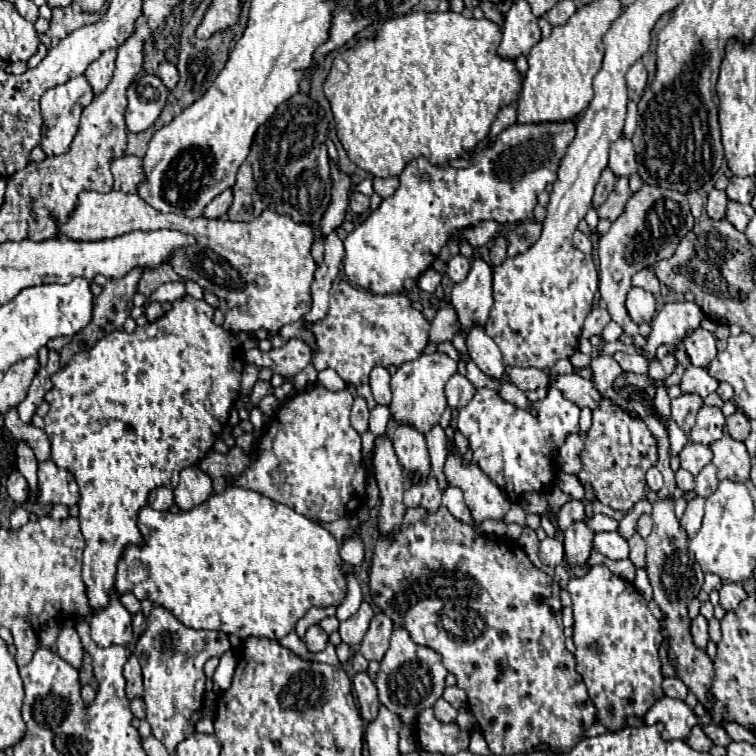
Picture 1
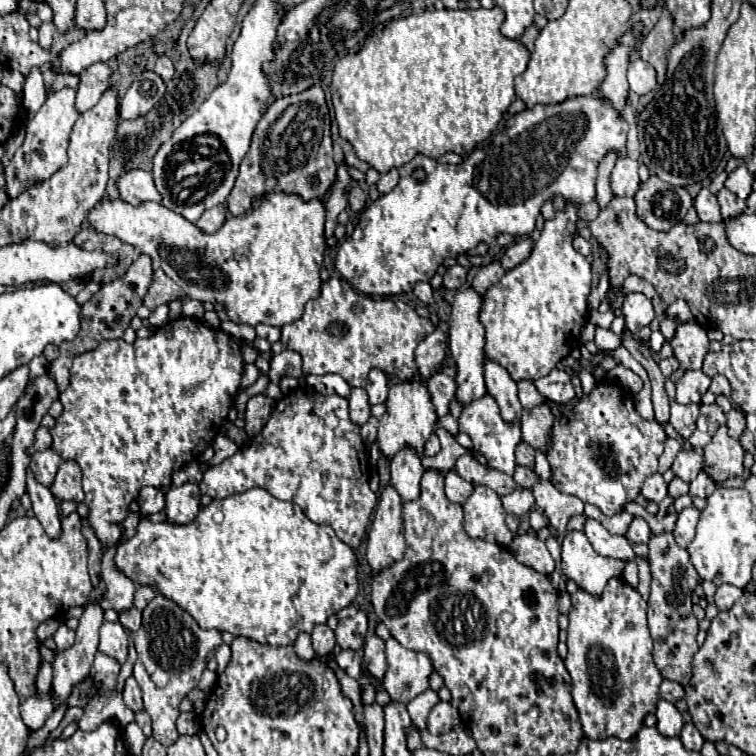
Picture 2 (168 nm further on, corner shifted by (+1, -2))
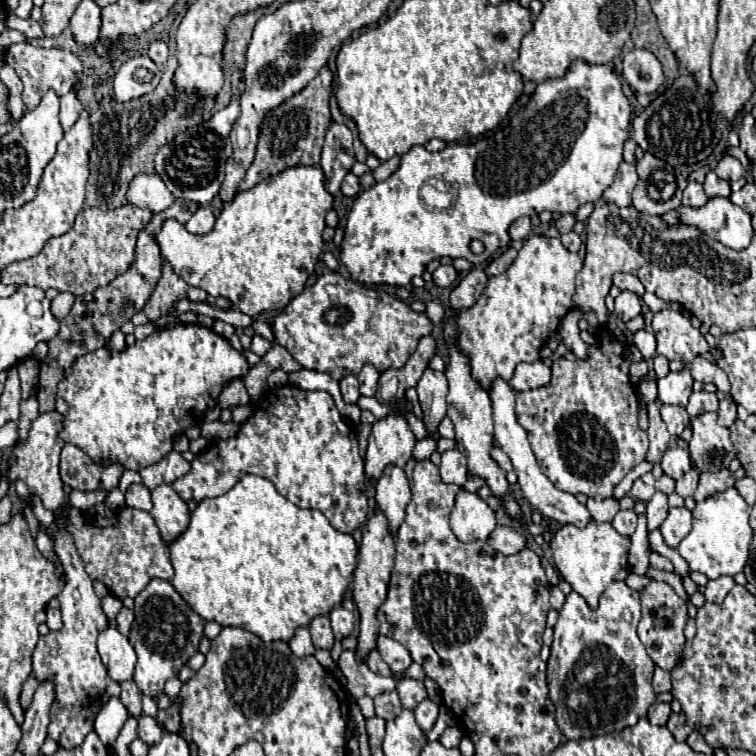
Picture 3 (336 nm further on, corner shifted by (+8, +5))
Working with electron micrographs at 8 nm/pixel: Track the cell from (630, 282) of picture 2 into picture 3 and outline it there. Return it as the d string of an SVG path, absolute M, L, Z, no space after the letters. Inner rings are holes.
M624 272L614 274L614 286L618 286L620 290L630 290L630 292L634 292L638 296L644 294L642 282L636 276L632 276L632 274L624 274Z

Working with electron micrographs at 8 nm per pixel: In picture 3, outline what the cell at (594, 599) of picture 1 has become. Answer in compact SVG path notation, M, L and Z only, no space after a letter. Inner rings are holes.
M618 580L606 588L598 608L588 608L578 592L570 592L558 614L546 682L564 738L594 738L634 726L656 702L652 690L654 662L636 634L640 594Z

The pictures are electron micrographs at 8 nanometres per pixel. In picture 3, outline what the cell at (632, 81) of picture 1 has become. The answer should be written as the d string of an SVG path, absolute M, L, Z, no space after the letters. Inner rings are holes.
M634 48L622 58L624 80L640 94L654 94L664 84L664 72L658 58L646 48Z

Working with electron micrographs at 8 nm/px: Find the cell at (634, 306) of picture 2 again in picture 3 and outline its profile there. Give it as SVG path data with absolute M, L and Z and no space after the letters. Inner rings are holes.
M622 290L622 292L616 296L616 308L614 308L614 314L616 314L620 320L624 320L624 322L632 320L634 316L640 314L640 308L642 308L640 298L638 298L634 292Z

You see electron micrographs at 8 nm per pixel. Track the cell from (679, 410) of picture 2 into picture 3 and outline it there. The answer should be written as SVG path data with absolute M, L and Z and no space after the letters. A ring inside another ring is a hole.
M664 404L660 408L660 416L662 416L662 420L668 426L668 432L672 436L680 436L684 432L684 428L688 426L688 422L690 422L690 416L688 416L686 408L680 408L680 406Z

